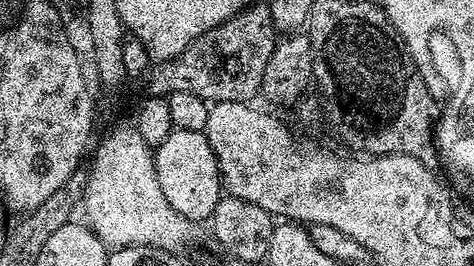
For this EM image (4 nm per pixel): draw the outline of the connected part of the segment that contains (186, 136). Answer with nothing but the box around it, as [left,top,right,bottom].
[154,130,222,222]

